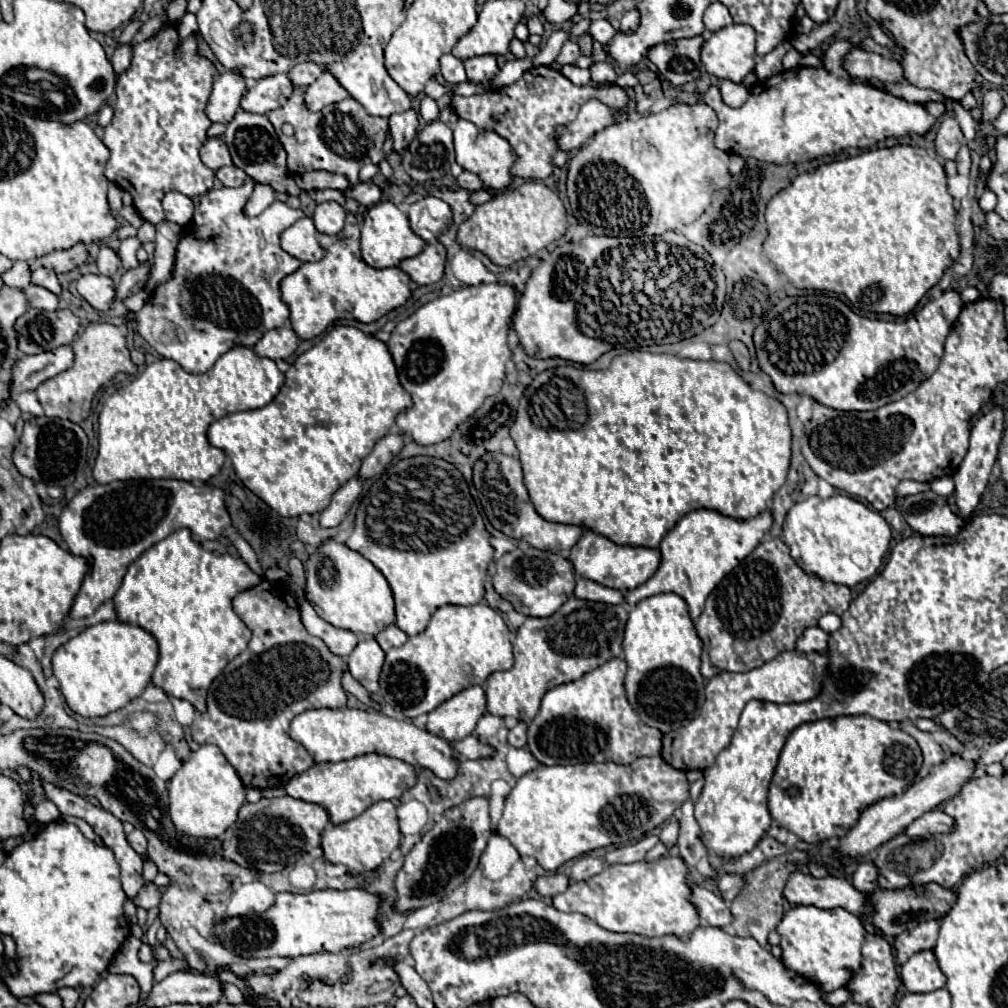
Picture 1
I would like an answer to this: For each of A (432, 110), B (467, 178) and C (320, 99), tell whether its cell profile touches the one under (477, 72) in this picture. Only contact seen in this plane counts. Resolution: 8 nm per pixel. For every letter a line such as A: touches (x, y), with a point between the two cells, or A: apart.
A: apart
B: apart
C: apart

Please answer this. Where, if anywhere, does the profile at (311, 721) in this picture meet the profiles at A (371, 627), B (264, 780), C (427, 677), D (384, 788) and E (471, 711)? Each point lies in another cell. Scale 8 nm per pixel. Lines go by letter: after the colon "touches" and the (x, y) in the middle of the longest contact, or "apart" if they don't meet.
A: apart
B: touches (298, 714)
C: touches (403, 718)
D: touches (368, 753)
E: touches (437, 736)

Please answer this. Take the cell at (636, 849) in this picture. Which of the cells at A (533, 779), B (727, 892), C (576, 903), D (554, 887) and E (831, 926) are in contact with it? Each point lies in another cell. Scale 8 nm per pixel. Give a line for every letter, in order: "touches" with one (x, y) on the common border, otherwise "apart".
A: touches (630, 842)
B: apart
C: touches (624, 863)
D: apart
E: apart

